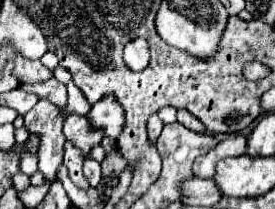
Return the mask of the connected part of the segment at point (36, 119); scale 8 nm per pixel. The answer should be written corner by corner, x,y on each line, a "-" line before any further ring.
41,99
29,113
23,115
23,121
27,131
39,137
39,171
51,181
55,181
57,167
63,161
63,115
59,115
59,111
51,107
51,103

